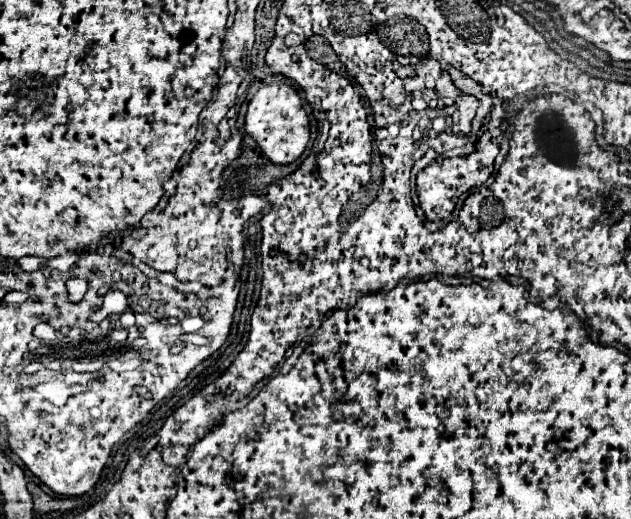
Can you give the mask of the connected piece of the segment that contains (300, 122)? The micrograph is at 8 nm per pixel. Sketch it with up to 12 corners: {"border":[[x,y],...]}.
{"border":[[270,84],[244,128],[274,164],[294,162],[310,138],[292,86]]}

